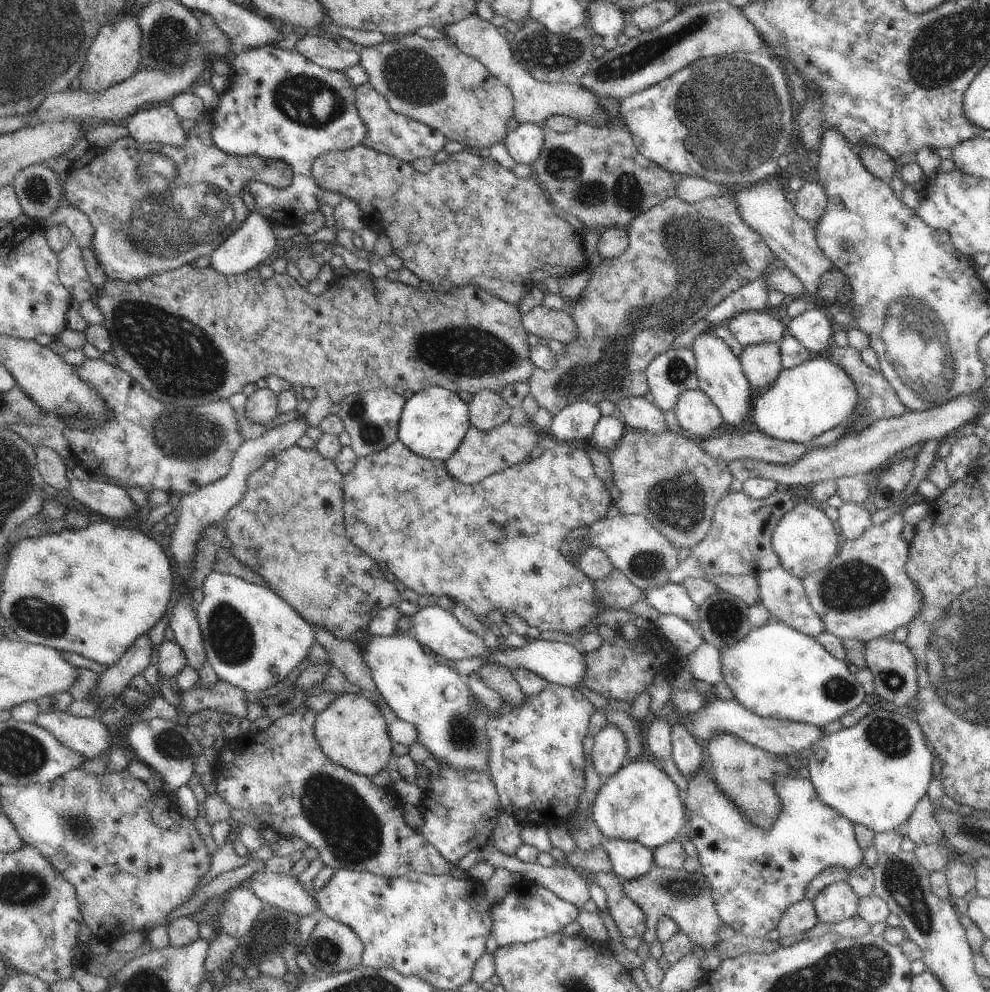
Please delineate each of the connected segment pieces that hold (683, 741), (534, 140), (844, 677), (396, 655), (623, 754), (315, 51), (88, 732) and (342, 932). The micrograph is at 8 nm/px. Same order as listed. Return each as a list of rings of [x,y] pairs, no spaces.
[[[682,724],[671,726],[672,760],[676,763],[680,774],[687,780],[692,778],[702,766],[702,748],[696,738]]]
[[[519,124],[509,129],[504,144],[516,164],[533,166],[542,150],[545,128],[537,124]]]
[[[773,621],[753,628],[744,638],[738,640],[738,644],[732,644],[730,648],[724,646],[719,653],[724,681],[734,694],[733,699],[762,718],[791,720],[825,727],[856,708],[866,696],[847,660],[835,658],[813,636],[792,630],[784,622]]]
[[[388,635],[374,636],[368,644],[362,648],[358,645],[358,652],[362,656],[362,662],[370,671],[377,690],[386,700],[386,704],[396,713],[396,716],[408,724],[418,728],[418,743],[426,746],[434,758],[444,760],[452,768],[460,772],[474,770],[476,772],[488,772],[488,736],[486,736],[486,722],[490,718],[487,714],[478,714],[470,706],[470,691],[467,680],[456,669],[448,668],[446,664],[440,664],[434,660],[432,653],[426,654],[421,644],[412,636]]]
[[[606,724],[595,734],[591,754],[594,770],[600,776],[609,778],[616,774],[629,761],[624,732],[616,724]]]
[[[309,34],[298,41],[294,46],[294,52],[306,56],[314,64],[319,64],[328,70],[342,72],[350,66],[356,66],[361,62],[361,54],[355,51],[342,50],[336,40]]]
[[[67,711],[64,713],[39,713],[32,724],[52,732],[62,744],[86,759],[100,758],[104,752],[110,750],[110,740],[112,740],[113,735],[110,735],[109,728],[101,724],[97,718],[79,717],[68,714]]]
[[[323,915],[310,934],[303,953],[313,968],[325,974],[351,971],[362,963],[364,944],[352,928]]]

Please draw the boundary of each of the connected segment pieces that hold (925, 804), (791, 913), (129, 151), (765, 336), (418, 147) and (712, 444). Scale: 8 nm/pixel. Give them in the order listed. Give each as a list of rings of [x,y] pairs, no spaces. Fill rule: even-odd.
[[[924,794],[908,819],[908,837],[917,845],[931,845],[944,838],[942,828],[934,818],[935,808],[935,802],[928,798],[928,794]]]
[[[804,898],[784,912],[776,930],[778,930],[781,938],[795,936],[796,934],[807,936],[807,932],[810,932],[818,923],[813,900]]]
[[[213,110],[205,111],[196,122],[196,126],[188,132],[188,140],[186,144],[178,147],[172,145],[161,145],[160,143],[140,143],[136,142],[134,138],[128,136],[121,138],[107,147],[96,148],[95,146],[88,147],[86,153],[80,160],[70,164],[70,167],[62,177],[62,184],[65,194],[65,203],[70,204],[81,210],[88,216],[94,228],[94,238],[92,238],[91,250],[94,251],[96,260],[104,270],[108,279],[124,280],[124,282],[144,280],[152,274],[160,274],[168,270],[174,270],[186,264],[192,264],[194,260],[202,258],[202,256],[211,255],[222,242],[248,218],[250,213],[246,207],[242,197],[244,195],[243,188],[246,183],[254,180],[272,181],[274,188],[288,188],[292,184],[293,172],[292,169],[282,162],[282,160],[264,160],[260,155],[258,156],[232,156],[222,152],[220,148],[214,144],[212,138],[213,126]]]
[[[768,308],[759,312],[744,311],[727,320],[725,325],[743,347],[760,342],[779,344],[786,326],[778,318],[774,318],[774,315],[770,315]]]
[[[370,83],[362,84],[354,90],[356,94],[356,110],[362,118],[362,122],[368,128],[368,134],[364,136],[362,144],[366,148],[372,148],[376,152],[383,152],[390,156],[396,156],[398,160],[411,163],[419,158],[434,158],[438,152],[444,150],[449,140],[442,134],[434,130],[431,126],[426,126],[413,118],[394,112],[388,104],[388,100],[379,92],[376,92]]]
[[[720,430],[708,438],[699,440],[700,448],[710,454],[714,460],[723,460],[730,464],[733,460],[758,460],[758,462],[766,462],[766,464],[794,464],[798,462],[808,446],[804,443],[796,444],[796,442],[784,442],[784,440],[776,440],[772,436],[766,436],[762,432],[750,432],[750,434],[732,434],[730,430]]]

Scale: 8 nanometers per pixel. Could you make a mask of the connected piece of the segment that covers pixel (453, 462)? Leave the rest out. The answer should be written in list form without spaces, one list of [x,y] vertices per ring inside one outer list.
[[[506,421],[490,432],[471,426],[456,452],[453,452],[452,456],[445,461],[446,470],[452,478],[460,480],[461,483],[478,484],[488,476],[529,460],[530,453],[538,446],[538,439],[543,435],[544,432],[529,422],[524,426],[514,426]]]

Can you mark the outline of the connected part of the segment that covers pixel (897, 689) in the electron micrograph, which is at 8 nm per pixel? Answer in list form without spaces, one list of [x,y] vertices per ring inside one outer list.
[[[884,637],[864,642],[864,664],[874,676],[874,693],[879,694],[889,704],[903,711],[918,694],[916,658],[906,643],[888,640]]]

